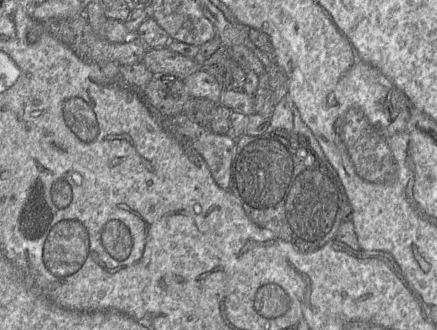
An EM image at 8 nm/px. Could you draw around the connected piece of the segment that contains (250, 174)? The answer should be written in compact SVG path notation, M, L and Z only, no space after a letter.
M273 130L236 140L229 191L240 201L250 220L308 253L334 239L343 220L345 190L329 166L317 159L306 139L296 133Z

